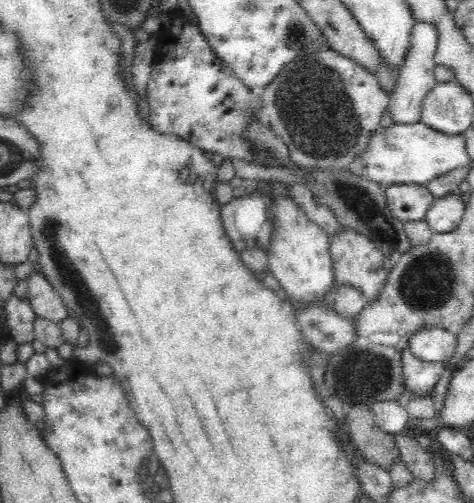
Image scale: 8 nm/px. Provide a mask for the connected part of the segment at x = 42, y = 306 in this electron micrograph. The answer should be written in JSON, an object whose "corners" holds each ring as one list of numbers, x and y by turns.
{"corners":[[32,271,29,275,28,285,26,299,36,315,57,324,61,324,63,319,68,317,63,300,49,286,49,282,36,271]]}

